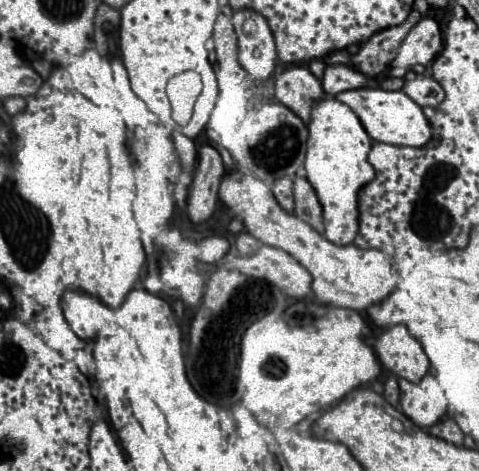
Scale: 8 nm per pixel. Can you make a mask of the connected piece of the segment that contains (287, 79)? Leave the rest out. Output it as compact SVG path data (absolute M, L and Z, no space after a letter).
M305 66L285 68L275 78L275 96L289 110L293 110L303 122L309 122L311 102L325 96L321 80Z

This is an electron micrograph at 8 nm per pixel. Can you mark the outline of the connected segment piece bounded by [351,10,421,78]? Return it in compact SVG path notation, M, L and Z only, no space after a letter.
M413 10L403 24L373 34L373 38L369 38L369 42L365 42L359 52L351 56L351 64L369 78L385 74L391 68L391 62L397 58L401 42L419 20L421 14Z

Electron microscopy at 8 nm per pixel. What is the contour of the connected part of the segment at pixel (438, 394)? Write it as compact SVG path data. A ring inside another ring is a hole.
M425 376L419 384L399 380L401 410L419 428L437 424L447 412L447 398L435 376Z

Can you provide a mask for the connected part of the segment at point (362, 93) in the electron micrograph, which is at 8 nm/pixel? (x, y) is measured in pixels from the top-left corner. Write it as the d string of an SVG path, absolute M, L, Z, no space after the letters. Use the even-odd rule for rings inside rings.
M359 88L359 90L341 92L335 98L341 100L343 104L347 104L359 116L359 120L365 126L367 134L375 142L423 148L433 138L431 124L425 118L421 106L417 102L413 102L405 92L401 91L403 91L403 88L399 92L389 92L389 90L381 90L381 88Z

